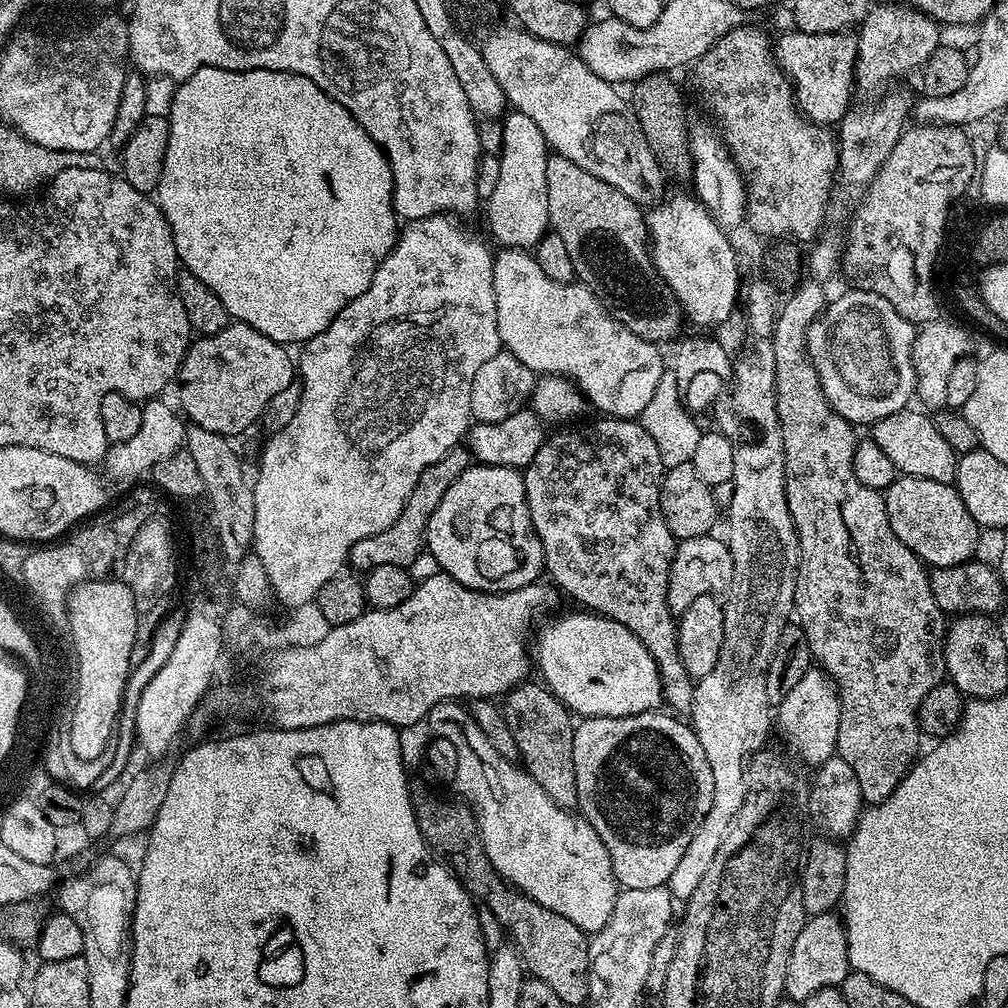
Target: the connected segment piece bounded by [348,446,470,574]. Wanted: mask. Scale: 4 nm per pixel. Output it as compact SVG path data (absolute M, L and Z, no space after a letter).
M457 446L448 451L438 462L434 462L422 470L402 514L382 534L370 534L370 538L362 538L362 542L354 542L354 546L348 555L348 564L356 567L355 571L360 574L366 574L371 568L378 566L398 566L399 568L408 568L414 562L425 547L428 534L428 523L438 510L438 502L442 502L442 494L462 478L462 474L470 467L470 453L467 447Z

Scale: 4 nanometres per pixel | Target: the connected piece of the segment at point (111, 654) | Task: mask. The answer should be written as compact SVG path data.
M97 578L86 580L72 589L68 597L69 630L71 642L78 646L78 706L76 708L76 728L72 728L72 747L78 759L98 758L102 750L110 747L117 731L117 717L121 711L124 687L127 684L130 664L130 650L136 642L137 614L134 594L123 579Z

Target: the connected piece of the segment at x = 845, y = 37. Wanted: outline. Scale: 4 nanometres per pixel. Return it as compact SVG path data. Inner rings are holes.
M788 30L784 36L774 44L776 63L780 71L792 81L792 90L796 97L796 106L814 124L825 126L839 125L844 115L849 112L853 103L854 81L856 78L856 42L857 37L848 32L835 32L834 34L806 34L799 30Z

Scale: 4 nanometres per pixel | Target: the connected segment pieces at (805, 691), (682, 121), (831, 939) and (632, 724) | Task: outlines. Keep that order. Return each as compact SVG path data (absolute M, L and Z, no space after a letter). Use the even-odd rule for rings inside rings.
M813 666L806 674L802 674L798 686L786 694L786 698L778 706L780 720L778 716L778 728L784 735L784 740L801 756L804 760L809 760L812 766L819 766L830 759L836 750L836 739L838 738L838 722L840 721L840 694L836 690L836 685L832 683L832 677L819 667Z
M652 73L635 81L632 94L628 96L629 104L634 110L638 124L650 145L665 175L686 181L692 175L692 158L690 154L690 123L686 118L684 100L679 88L669 79L667 73Z
M836 914L813 916L798 934L798 942L794 942L790 962L786 962L784 996L790 1000L803 1002L810 998L810 994L814 994L814 990L839 986L849 971L848 939L844 933L841 917Z
M653 710L633 716L590 716L581 719L572 729L574 778L578 782L578 794L576 795L578 812L583 819L588 821L588 825L598 834L598 838L602 838L610 854L612 873L616 876L616 883L621 889L646 890L647 888L665 887L670 874L674 874L674 866L678 866L686 846L690 846L690 838L694 838L694 830L698 830L702 818L706 818L706 810L710 810L710 802L714 798L714 774L710 770L710 762L706 762L706 750L702 750L702 742L698 742L696 731L685 721L683 724L680 720L683 719L667 711Z

